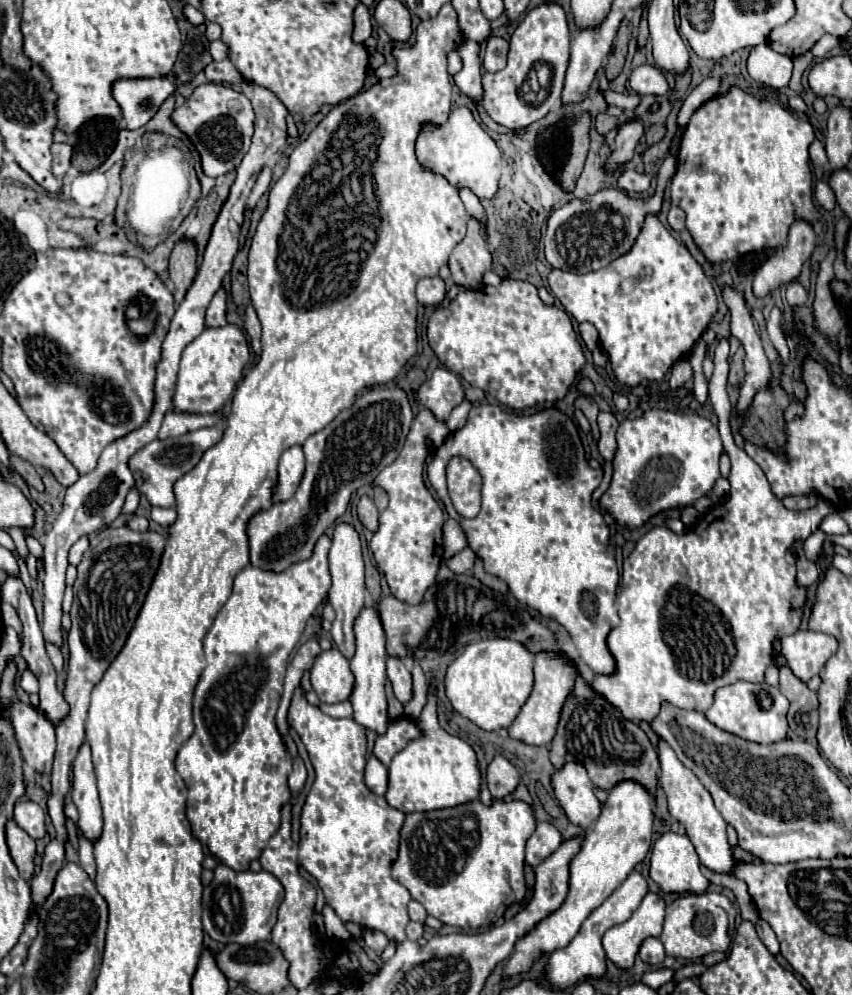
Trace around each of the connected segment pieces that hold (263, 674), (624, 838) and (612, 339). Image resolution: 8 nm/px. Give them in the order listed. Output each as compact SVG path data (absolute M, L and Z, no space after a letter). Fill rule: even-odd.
M323 534L317 544L315 544L315 552L309 560L305 562L299 562L299 564L293 564L291 568L287 568L285 572L265 572L265 570L259 570L259 568L253 568L251 564L239 572L239 576L235 578L235 586L233 586L233 594L229 596L227 604L219 610L213 626L209 628L205 640L203 640L203 646L205 646L205 670L199 678L199 684L195 688L195 698L193 698L193 724L195 724L195 736L197 736L197 742L203 750L203 760L199 764L199 768L189 768L189 762L185 762L187 756L177 756L175 760L175 766L177 766L177 772L181 774L181 778L185 780L187 788L189 788L189 800L187 800L187 818L193 826L193 834L201 840L201 844L205 844L209 848L209 852L213 856L217 856L217 860L221 860L223 864L227 864L229 868L233 870L247 870L251 860L257 860L263 852L263 848L267 846L269 838L279 830L279 824L281 824L281 808L291 800L291 792L289 792L289 786L287 786L287 776L291 774L291 758L281 742L281 734L277 732L277 726L275 726L275 714L277 714L277 708L279 708L279 700L281 700L281 694L283 694L283 678L285 678L285 670L287 670L287 660L289 660L289 654L291 650L297 646L303 630L305 630L305 624L309 620L309 616L313 614L313 610L327 598L327 592L329 592L329 586L331 586L331 574L329 574L329 566L327 566L327 554L329 554L329 548L331 548L331 540L327 534Z
M619 782L611 792L609 792L609 798L607 802L603 804L603 810L601 810L601 816L597 818L597 822L587 830L583 842L581 842L581 850L573 856L571 864L569 864L569 870L571 870L571 878L569 878L569 894L565 898L565 902L553 912L549 914L547 918L543 918L531 932L527 932L523 938L517 940L515 944L515 950L513 954L509 956L509 960L505 962L503 966L503 978L509 978L509 976L515 976L515 974L521 974L521 972L529 972L531 966L535 964L537 958L545 956L545 954L551 954L559 948L565 948L573 938L575 934L579 932L583 920L597 908L601 906L611 894L615 888L619 888L619 884L629 876L629 872L645 858L649 846L651 846L651 840L649 836L653 834L653 818L655 818L655 800L651 798L651 794L637 782Z
M647 218L631 252L617 258L607 268L583 276L551 270L547 282L569 316L597 328L601 350L609 356L615 380L629 388L639 386L643 380L661 380L679 358L689 356L717 312L717 296L703 268L695 262L689 250L669 234L659 218Z

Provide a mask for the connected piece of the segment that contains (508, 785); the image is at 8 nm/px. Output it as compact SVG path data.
M495 756L495 760L487 768L487 786L495 800L501 800L515 792L519 784L517 768L503 756Z

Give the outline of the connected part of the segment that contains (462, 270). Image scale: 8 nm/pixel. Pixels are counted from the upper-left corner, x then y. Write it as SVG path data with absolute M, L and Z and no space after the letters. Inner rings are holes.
M469 220L467 236L455 246L449 260L451 278L457 286L465 290L483 288L483 274L491 270L491 254L487 250L487 242L479 232L477 220Z

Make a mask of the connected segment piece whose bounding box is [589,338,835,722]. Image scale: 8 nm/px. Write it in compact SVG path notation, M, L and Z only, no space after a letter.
M725 338L717 342L713 360L715 370L709 380L709 400L719 416L721 440L731 458L731 492L723 504L711 508L701 522L685 534L675 534L665 526L651 528L641 536L635 550L623 562L623 584L615 600L621 622L611 628L607 636L609 652L615 658L615 672L609 676L595 674L589 684L611 706L619 708L627 720L651 722L659 714L663 702L685 710L705 712L713 704L717 688L737 680L763 682L767 666L783 666L783 654L775 652L773 642L779 636L789 636L799 630L807 602L807 588L797 586L793 542L799 536L811 534L829 512L835 512L835 508L821 498L815 508L791 512L773 496L759 464L737 448L731 436L729 416L733 408L727 392L729 342Z

